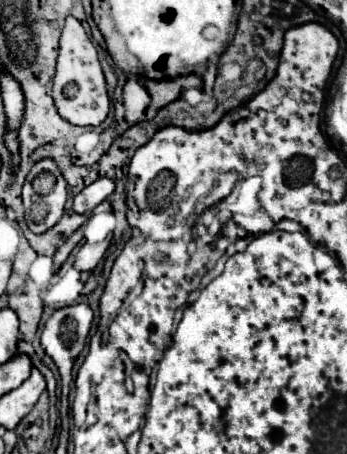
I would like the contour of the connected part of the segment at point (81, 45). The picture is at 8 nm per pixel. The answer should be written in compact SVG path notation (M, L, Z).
M68 16L62 28L52 98L54 98L54 106L58 114L74 126L98 126L106 120L108 110L110 110L106 82L104 82L104 74L98 62L96 48L90 36L86 34L84 26L74 16Z

